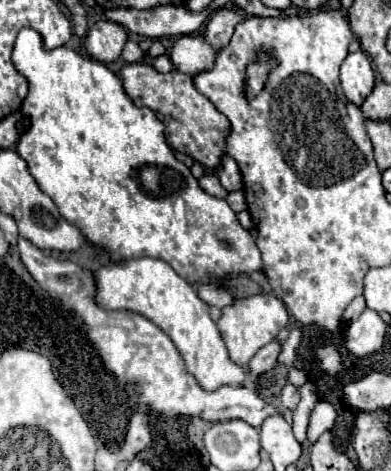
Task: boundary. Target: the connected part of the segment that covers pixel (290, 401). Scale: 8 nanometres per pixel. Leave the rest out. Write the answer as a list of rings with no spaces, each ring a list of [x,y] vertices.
[[[287,383],[287,385],[283,387],[283,391],[281,391],[281,401],[283,401],[283,405],[285,405],[287,409],[295,411],[295,409],[297,409],[297,405],[299,405],[299,401],[301,401],[299,389],[297,389],[295,385]]]

